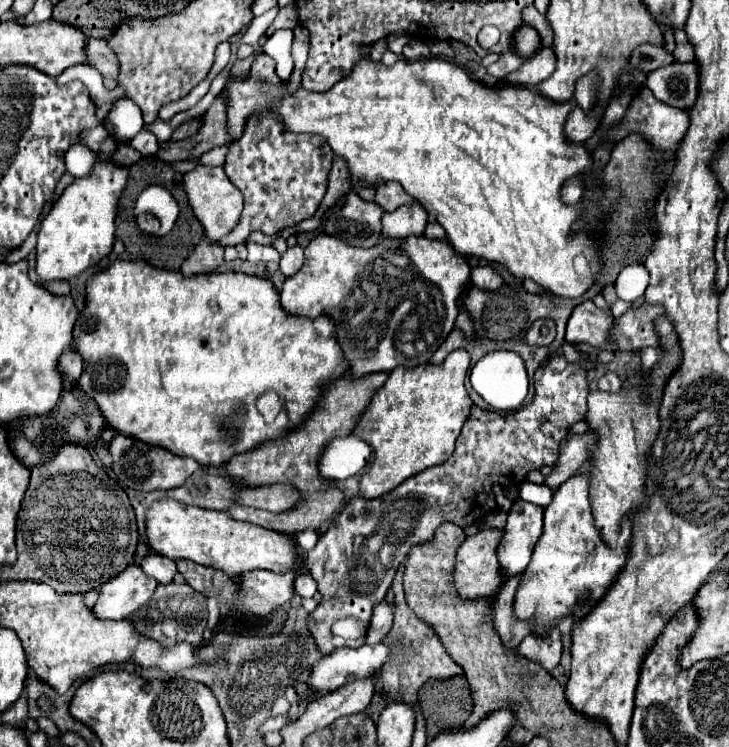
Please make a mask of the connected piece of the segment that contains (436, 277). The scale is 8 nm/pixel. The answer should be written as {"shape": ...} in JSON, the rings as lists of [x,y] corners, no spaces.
{"shape":[[[318,234],[306,248],[306,260],[298,274],[284,282],[280,292],[282,308],[292,316],[328,316],[336,326],[336,340],[350,364],[350,376],[366,372],[392,372],[396,366],[420,366],[430,360],[434,350],[446,340],[458,318],[458,298],[470,282],[470,266],[444,240],[410,236],[406,240],[382,238],[374,248],[354,248],[346,242]]]}

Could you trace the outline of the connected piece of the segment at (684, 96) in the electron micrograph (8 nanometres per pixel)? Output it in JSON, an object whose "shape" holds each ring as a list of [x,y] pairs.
{"shape":[[[670,64],[648,74],[646,86],[658,100],[676,108],[690,108],[698,96],[698,66]]]}

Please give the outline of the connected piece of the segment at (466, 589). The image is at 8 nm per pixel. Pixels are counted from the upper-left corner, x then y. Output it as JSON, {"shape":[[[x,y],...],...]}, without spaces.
{"shape":[[[480,530],[474,536],[466,538],[462,546],[458,548],[456,564],[452,572],[452,584],[456,584],[456,592],[462,598],[466,600],[486,598],[490,592],[494,592],[500,586],[502,574],[500,574],[500,566],[496,558],[496,548],[498,548],[500,538],[502,538],[502,530]]]}

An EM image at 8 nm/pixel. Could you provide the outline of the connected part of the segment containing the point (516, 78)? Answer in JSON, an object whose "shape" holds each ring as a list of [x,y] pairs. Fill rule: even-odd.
{"shape":[[[540,48],[534,56],[526,58],[522,68],[510,72],[504,80],[512,86],[536,86],[546,80],[556,68],[556,56],[552,48]]]}

